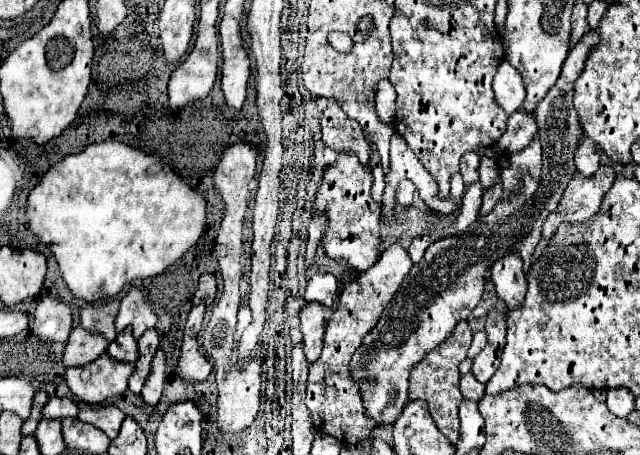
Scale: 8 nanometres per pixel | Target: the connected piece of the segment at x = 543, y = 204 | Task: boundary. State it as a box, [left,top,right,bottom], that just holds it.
[351,32,597,426]

